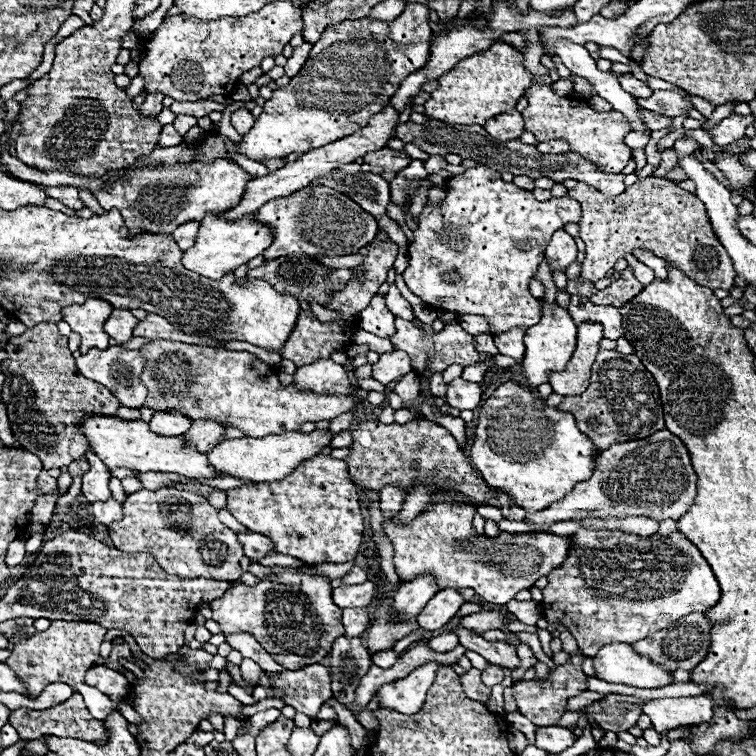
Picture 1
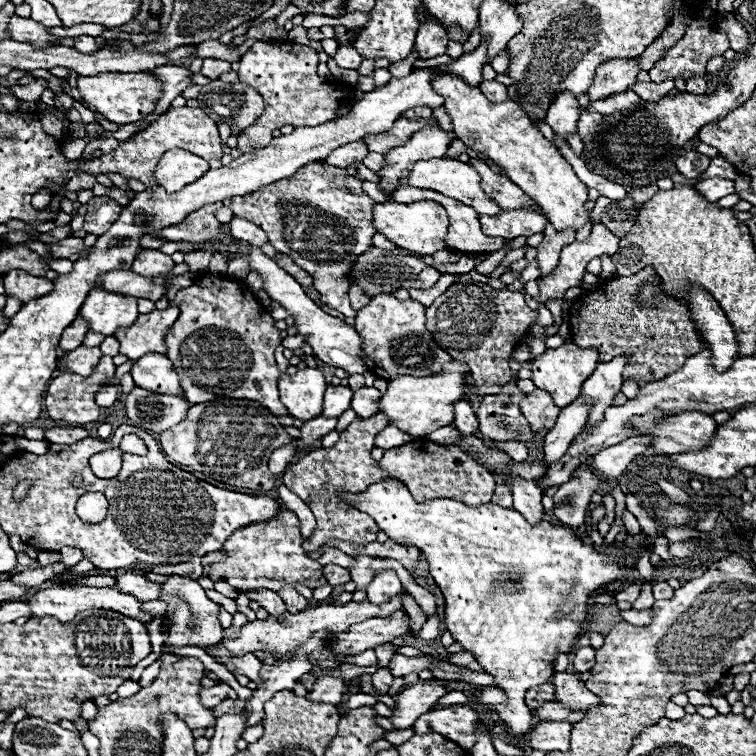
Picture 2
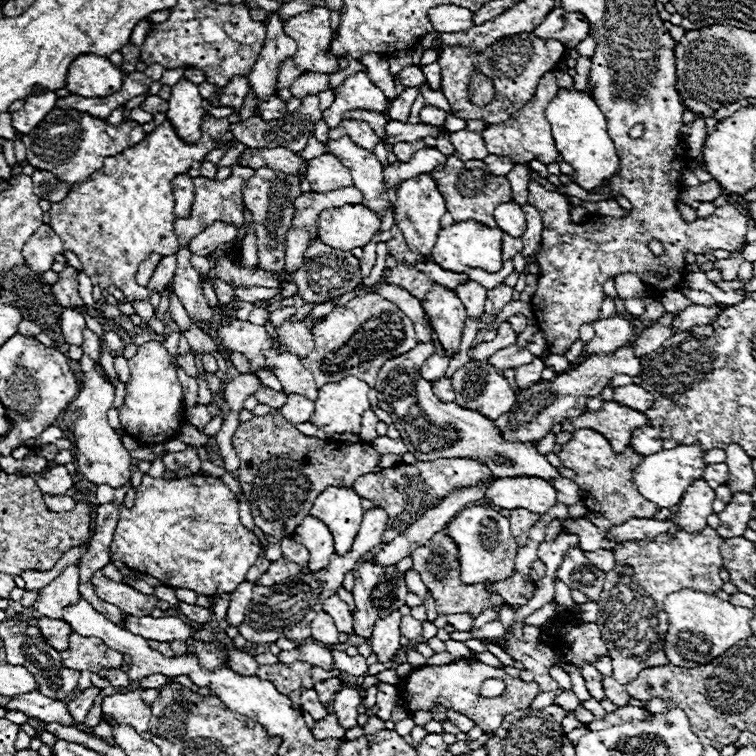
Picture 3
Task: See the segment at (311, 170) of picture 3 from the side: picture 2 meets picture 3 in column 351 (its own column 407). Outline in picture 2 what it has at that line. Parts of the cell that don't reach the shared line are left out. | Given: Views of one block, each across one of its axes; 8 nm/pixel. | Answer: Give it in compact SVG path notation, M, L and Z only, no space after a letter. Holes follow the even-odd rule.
M432 158L432 160L420 160L414 164L414 168L410 170L410 174L406 178L400 178L402 186L416 186L416 188L428 188L428 190L436 190L444 196L450 196L454 200L460 200L462 204L472 206L478 214L486 214L486 216L496 216L502 208L498 204L494 204L492 200L488 200L488 196L484 194L484 190L480 188L480 176L474 168L470 168L468 164L460 162L460 160L452 160L452 158Z

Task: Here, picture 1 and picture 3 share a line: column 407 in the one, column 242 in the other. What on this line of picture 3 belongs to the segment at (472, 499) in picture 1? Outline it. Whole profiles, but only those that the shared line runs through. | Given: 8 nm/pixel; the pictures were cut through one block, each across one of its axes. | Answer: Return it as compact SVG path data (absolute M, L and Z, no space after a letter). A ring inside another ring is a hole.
M280 412L254 416L240 424L232 444L240 458L238 480L254 522L264 534L276 538L292 536L322 490L328 486L352 486L358 476L372 472L380 460L380 454L368 442L326 442L304 436Z

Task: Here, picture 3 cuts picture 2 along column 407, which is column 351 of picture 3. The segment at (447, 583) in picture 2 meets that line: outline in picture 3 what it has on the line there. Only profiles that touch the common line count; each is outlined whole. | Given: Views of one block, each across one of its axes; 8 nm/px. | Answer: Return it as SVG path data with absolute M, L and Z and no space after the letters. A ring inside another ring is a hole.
M328 486L314 500L310 516L318 516L330 528L338 554L348 552L362 524L362 498L352 488Z

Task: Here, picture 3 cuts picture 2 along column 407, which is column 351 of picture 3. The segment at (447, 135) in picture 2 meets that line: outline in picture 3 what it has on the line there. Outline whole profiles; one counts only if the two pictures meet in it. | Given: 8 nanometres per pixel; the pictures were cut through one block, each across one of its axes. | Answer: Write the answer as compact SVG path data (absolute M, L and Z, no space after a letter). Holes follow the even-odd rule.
M348 136L334 142L330 140L326 150L334 152L334 156L338 156L346 164L346 168L352 170L354 186L364 196L362 204L382 218L384 210L388 208L388 194L382 176L384 166L374 156L374 152L366 152L364 148L354 146Z

